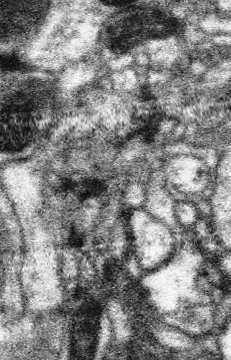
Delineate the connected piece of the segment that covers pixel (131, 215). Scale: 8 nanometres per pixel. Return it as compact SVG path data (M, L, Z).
M142 207L129 209L125 215L132 243L132 252L144 272L165 264L177 246L169 227L153 218Z

